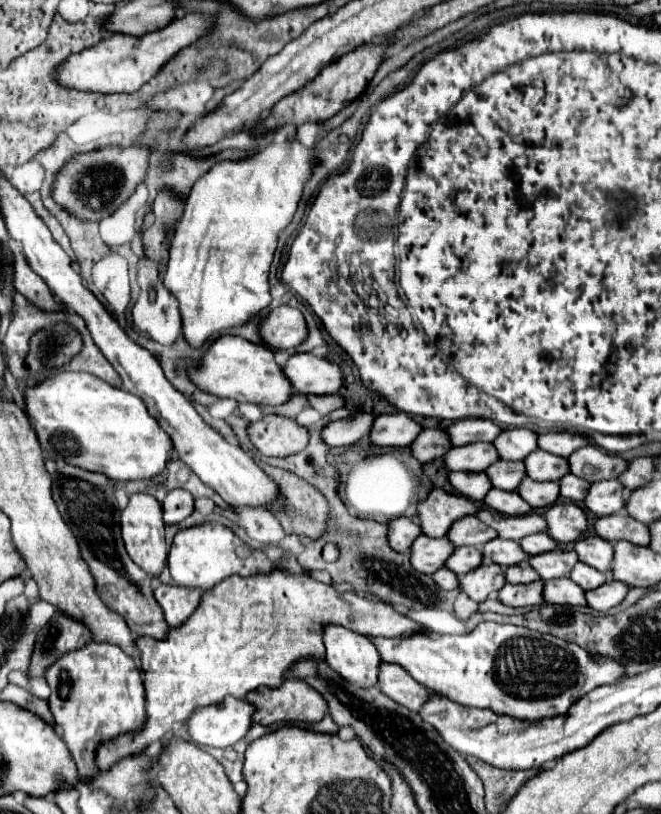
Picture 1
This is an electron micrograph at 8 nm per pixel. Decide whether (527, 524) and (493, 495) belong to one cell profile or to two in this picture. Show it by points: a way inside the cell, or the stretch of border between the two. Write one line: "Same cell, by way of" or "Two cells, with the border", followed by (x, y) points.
Two cells, with the border (486, 507), (489, 507), (491, 510), (497, 511), (498, 513), (502, 513), (502, 515), (507, 516), (522, 516), (531, 513)

